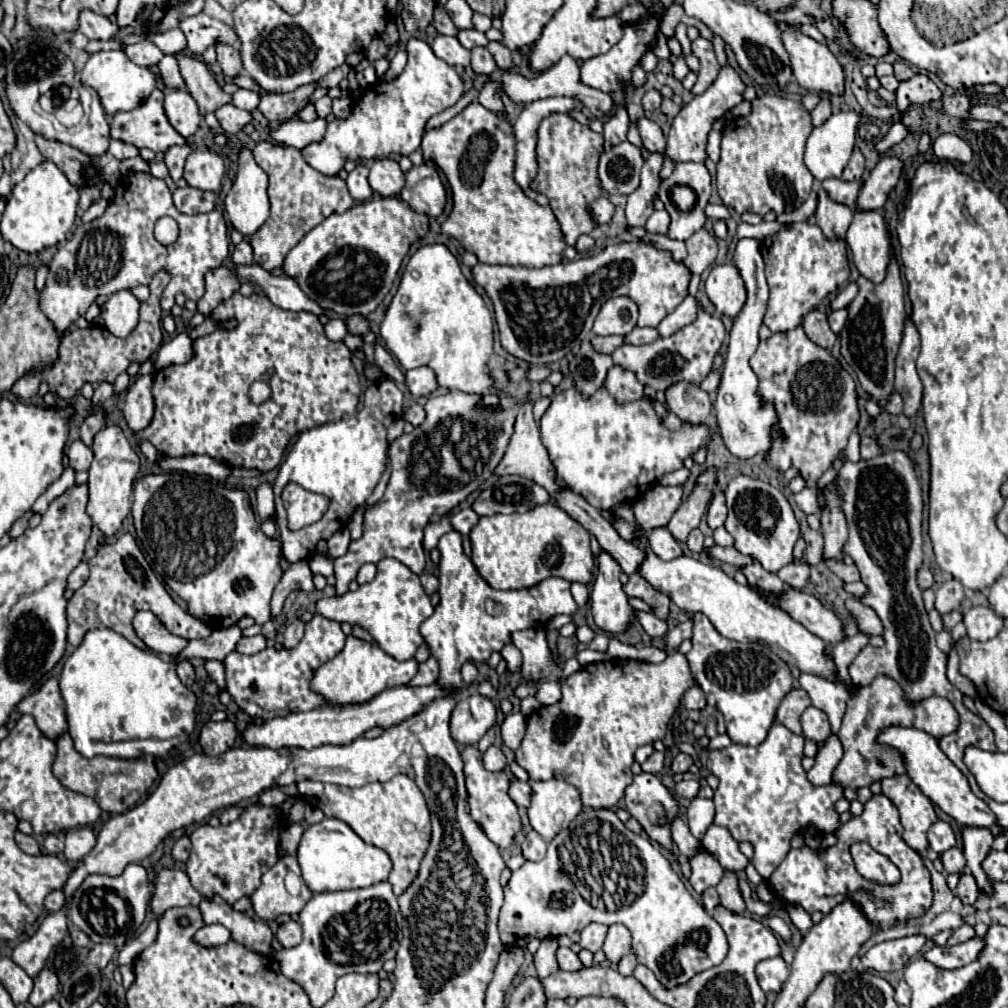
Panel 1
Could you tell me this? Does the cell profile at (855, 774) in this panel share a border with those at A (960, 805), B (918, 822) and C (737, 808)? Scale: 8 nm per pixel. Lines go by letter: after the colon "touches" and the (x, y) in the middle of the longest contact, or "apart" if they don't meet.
A: touches (898, 750)
B: touches (892, 776)
C: touches (838, 784)

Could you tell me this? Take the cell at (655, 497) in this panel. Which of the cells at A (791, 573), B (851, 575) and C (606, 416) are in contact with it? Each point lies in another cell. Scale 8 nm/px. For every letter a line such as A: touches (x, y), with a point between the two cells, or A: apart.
A: apart
B: apart
C: touches (646, 492)

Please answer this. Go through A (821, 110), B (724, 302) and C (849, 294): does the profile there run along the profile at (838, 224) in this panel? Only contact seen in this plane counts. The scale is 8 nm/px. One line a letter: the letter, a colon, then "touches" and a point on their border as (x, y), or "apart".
A: apart
B: apart
C: apart

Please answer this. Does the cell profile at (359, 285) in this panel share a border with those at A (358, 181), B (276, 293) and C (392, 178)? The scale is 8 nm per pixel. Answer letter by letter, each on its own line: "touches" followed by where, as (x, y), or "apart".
A: touches (363, 201)
B: touches (305, 292)
C: touches (389, 196)

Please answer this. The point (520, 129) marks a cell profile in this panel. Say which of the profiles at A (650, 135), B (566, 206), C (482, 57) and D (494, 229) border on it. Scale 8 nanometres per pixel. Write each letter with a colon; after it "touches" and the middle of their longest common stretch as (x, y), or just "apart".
A: apart
B: touches (536, 142)
C: apart
D: touches (514, 160)

